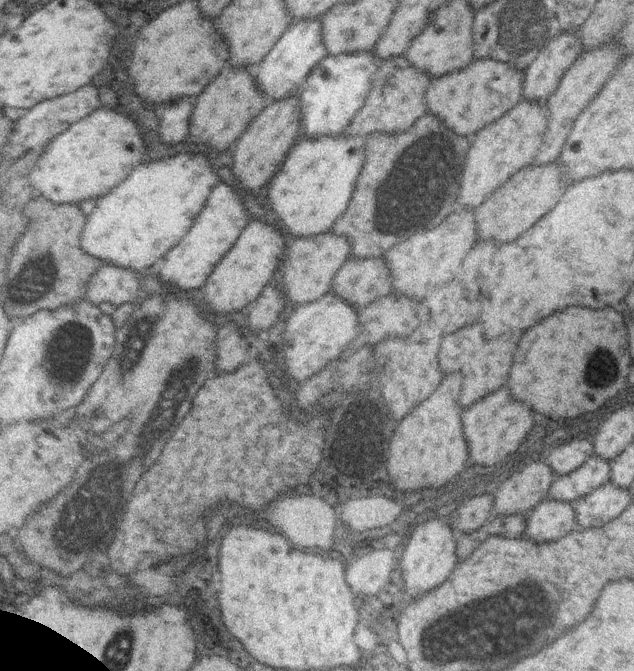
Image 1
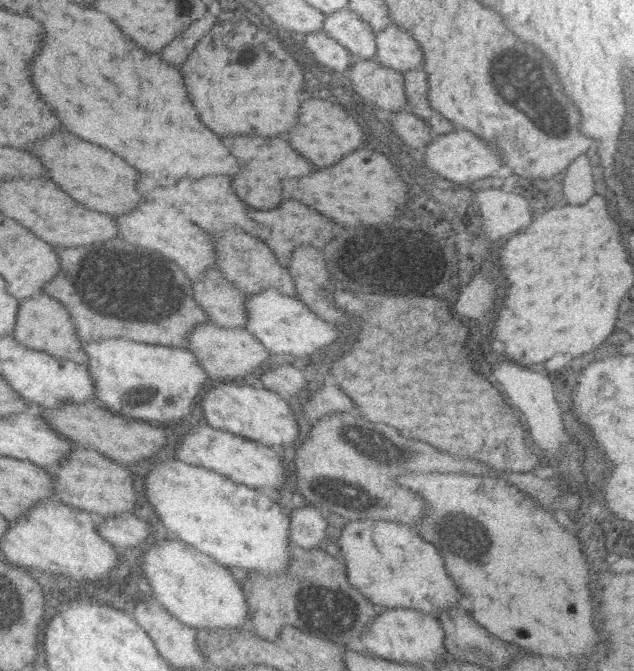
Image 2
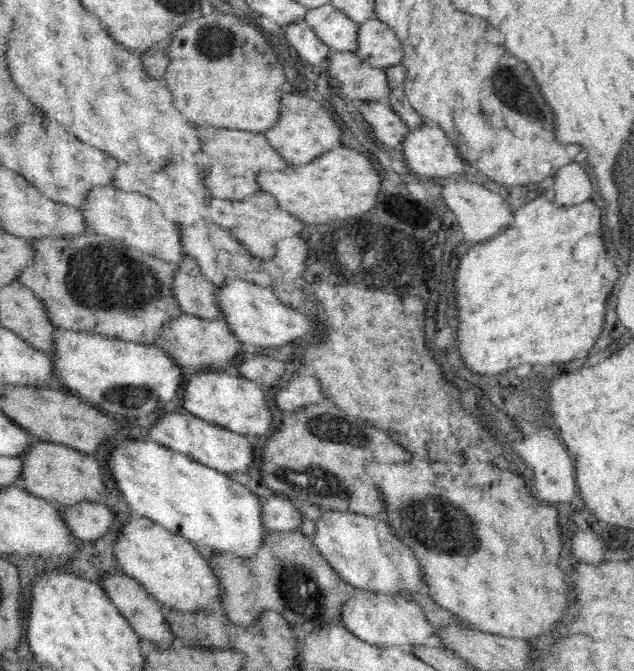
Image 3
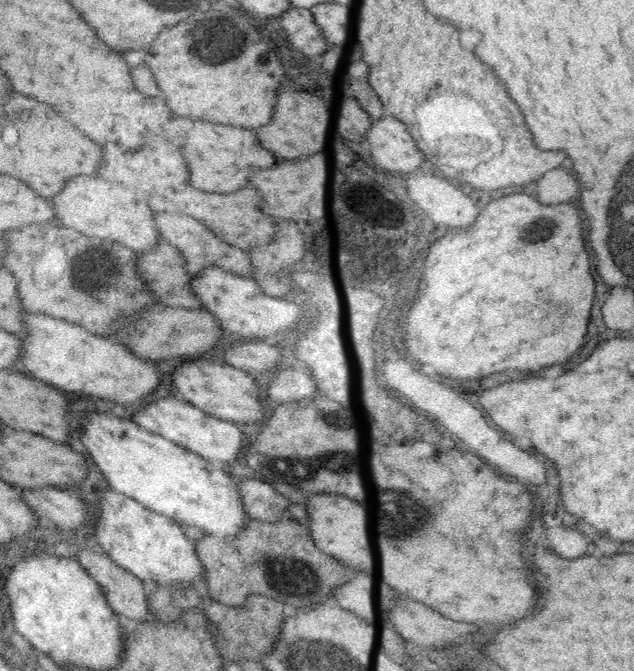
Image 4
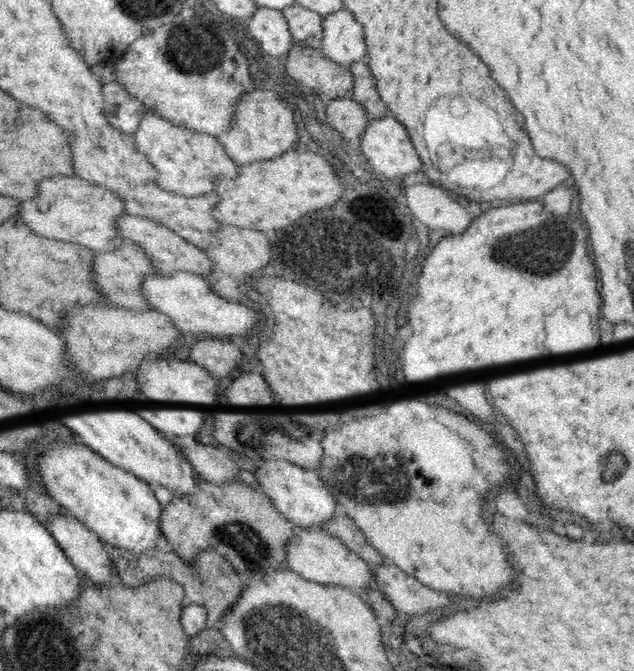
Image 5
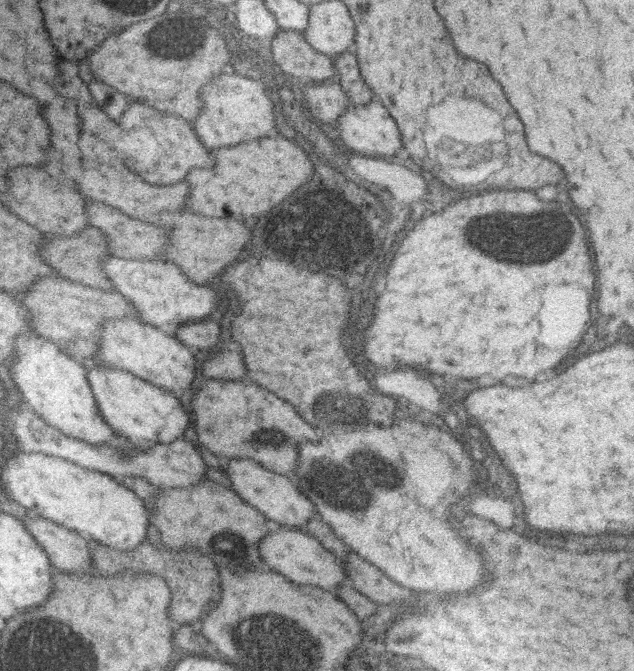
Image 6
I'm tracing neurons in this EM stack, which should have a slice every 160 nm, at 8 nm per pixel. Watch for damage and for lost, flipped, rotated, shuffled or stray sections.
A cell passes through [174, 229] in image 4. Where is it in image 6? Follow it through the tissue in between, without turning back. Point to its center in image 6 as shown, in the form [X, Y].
[126, 238]

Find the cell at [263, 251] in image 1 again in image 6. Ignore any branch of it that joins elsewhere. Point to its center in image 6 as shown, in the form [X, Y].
[126, 344]

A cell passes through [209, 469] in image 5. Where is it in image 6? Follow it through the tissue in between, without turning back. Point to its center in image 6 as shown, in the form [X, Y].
[172, 466]

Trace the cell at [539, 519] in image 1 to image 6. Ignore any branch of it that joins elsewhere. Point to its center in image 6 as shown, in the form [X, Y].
[329, 30]

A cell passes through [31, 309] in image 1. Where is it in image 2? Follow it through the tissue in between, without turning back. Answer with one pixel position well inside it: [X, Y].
[313, 594]

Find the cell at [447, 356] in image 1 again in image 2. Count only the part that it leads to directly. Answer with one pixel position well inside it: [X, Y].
[269, 160]

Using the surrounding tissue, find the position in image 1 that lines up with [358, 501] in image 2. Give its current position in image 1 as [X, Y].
[147, 321]

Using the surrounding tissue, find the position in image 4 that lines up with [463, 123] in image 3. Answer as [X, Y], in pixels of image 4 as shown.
[449, 123]

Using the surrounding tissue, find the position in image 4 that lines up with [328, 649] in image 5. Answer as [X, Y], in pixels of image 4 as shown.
[346, 662]

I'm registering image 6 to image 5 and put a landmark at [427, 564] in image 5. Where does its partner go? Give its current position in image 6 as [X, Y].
[429, 579]

